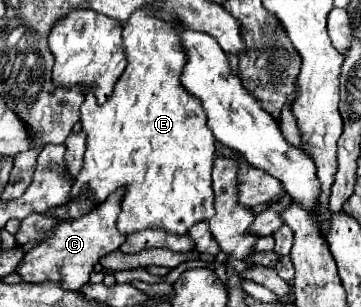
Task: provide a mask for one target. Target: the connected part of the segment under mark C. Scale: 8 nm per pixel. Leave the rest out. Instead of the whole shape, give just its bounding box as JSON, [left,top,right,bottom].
[16,196,124,290]

